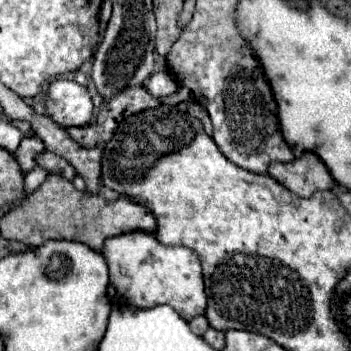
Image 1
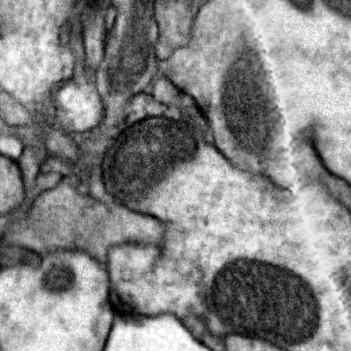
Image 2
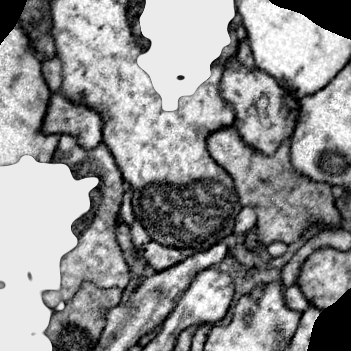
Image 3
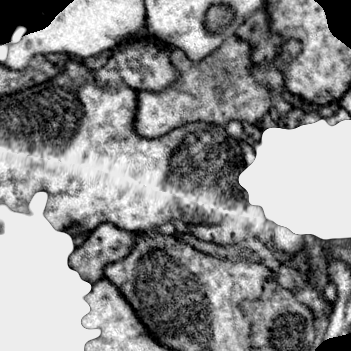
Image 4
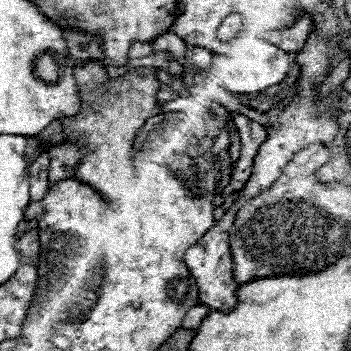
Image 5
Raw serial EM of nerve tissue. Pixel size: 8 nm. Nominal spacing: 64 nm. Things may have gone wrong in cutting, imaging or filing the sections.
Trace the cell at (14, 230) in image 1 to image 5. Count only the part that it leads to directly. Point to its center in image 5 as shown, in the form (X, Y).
(112, 109)

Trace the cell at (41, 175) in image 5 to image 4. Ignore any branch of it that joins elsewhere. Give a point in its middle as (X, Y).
(95, 62)

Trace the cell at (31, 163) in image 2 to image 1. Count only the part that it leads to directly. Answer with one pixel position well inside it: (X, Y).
(29, 148)

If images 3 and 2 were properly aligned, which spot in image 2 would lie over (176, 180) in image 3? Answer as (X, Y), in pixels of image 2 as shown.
(175, 179)

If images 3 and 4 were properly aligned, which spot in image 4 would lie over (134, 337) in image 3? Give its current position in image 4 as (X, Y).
(315, 278)

